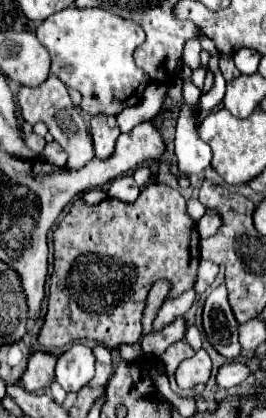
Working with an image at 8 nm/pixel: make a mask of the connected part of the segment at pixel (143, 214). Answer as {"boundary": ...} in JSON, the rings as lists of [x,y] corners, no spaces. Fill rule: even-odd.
{"boundary":[[[152,182],[142,188],[134,204],[122,202],[118,198],[106,198],[96,206],[88,206],[78,198],[54,232],[54,272],[50,278],[48,312],[44,316],[38,342],[44,348],[64,348],[74,340],[96,340],[106,348],[138,342],[142,334],[140,318],[150,286],[158,278],[166,278],[172,282],[170,298],[178,298],[182,292],[194,286],[192,260],[196,282],[196,270],[200,262],[198,230],[196,222],[186,210],[186,200],[178,190],[160,182]]]}

